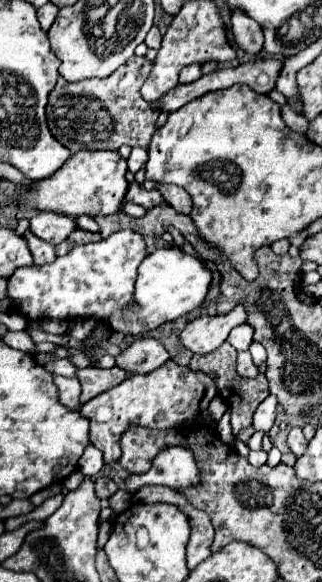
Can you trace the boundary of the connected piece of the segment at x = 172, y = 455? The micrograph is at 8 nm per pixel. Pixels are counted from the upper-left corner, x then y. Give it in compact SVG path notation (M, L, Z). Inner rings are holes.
M170 447L156 455L152 469L144 475L130 475L124 481L126 491L132 495L144 485L166 485L170 489L180 489L196 485L198 469L192 451L184 447Z

